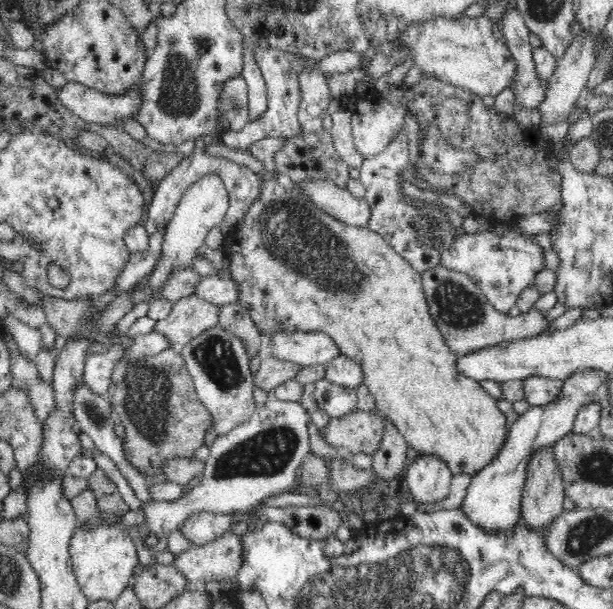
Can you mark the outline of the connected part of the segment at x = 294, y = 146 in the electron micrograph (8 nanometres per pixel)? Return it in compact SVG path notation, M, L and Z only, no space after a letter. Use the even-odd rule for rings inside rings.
M326 130L300 134L286 139L284 146L274 154L276 172L286 174L294 184L306 179L332 179L340 178L340 188L346 189L346 182L349 179L349 165L345 163L333 145L331 133Z

